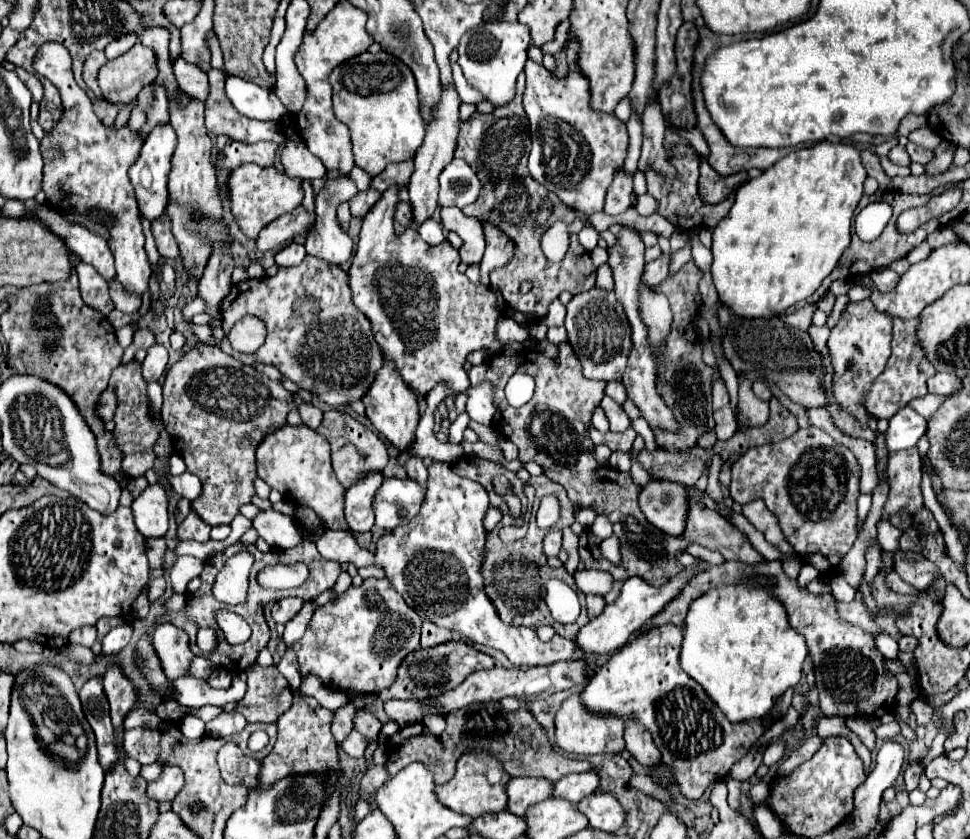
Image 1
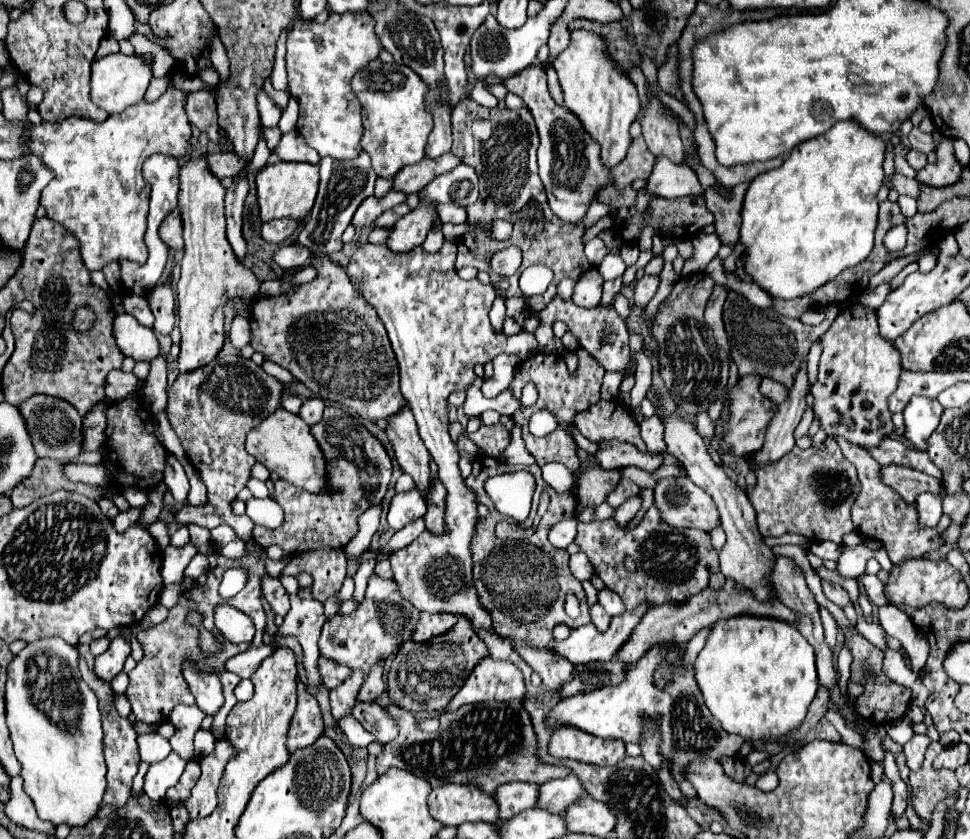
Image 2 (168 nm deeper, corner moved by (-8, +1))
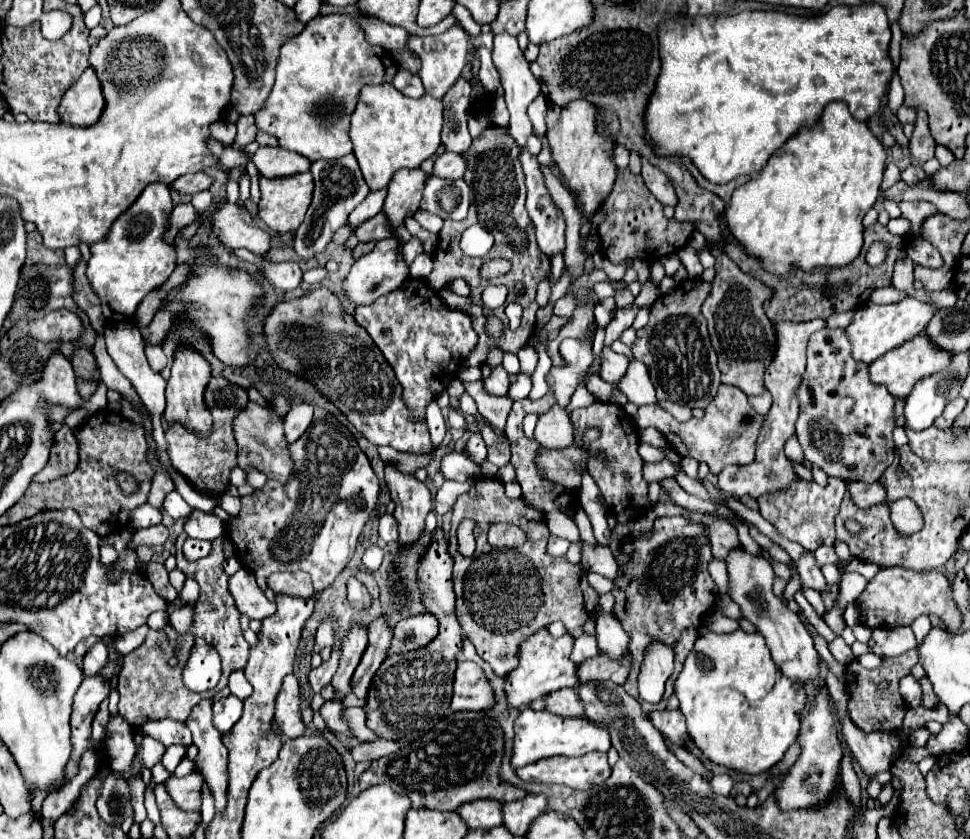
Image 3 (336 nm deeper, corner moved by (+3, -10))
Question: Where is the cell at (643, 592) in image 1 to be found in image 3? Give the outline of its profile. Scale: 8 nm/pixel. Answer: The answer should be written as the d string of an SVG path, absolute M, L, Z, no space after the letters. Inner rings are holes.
M540 628L538 632L528 636L520 644L518 666L504 678L504 694L508 696L508 706L522 708L534 700L548 696L548 692L556 692L560 688L572 688L576 684L576 664L570 660L572 644L574 644L572 636L566 634L562 638L552 638L546 628Z

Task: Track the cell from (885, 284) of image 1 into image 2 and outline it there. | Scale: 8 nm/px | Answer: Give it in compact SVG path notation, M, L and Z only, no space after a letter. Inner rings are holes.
M881 283L877 289L873 289L871 293L865 293L863 297L861 297L861 305L865 305L865 307L871 307L871 309L877 309L883 301L885 301L885 297L891 293L891 285L889 283Z

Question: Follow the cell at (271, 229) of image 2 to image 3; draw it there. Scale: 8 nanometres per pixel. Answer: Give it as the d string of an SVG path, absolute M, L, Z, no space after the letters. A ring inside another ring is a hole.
M226 202L212 218L212 232L228 248L246 248L256 256L264 256L270 250L270 236L258 228L248 210Z

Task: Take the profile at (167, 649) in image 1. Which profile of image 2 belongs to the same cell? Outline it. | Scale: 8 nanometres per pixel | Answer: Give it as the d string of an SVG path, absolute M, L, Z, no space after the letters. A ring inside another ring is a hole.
M193 661L183 663L183 675L185 675L185 681L189 683L191 693L195 695L197 707L207 715L215 715L223 705L223 693L221 693L221 683L217 675L211 671L207 673L199 671L197 663Z

